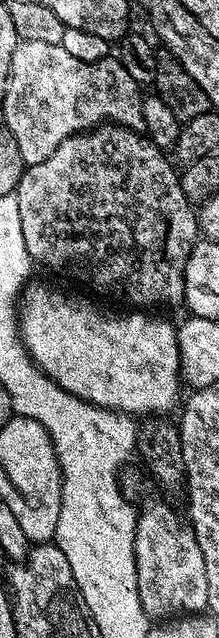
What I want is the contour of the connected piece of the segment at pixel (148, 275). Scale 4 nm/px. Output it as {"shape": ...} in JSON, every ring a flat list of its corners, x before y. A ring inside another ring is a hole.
{"shape":[[101,123,97,127,68,137,60,143,48,159,42,163,27,166,20,182,16,185,18,210,22,222,22,239,26,239,26,251,32,256,37,266,45,265,64,277,73,277,80,285,101,293,104,297,113,297,116,301,128,300,132,307,152,307,148,305,180,305,184,300,184,272,186,259,190,259,190,251,198,240,198,213,193,202,186,199,180,186,180,173,177,166,170,160,169,154,159,149,152,138,143,132,136,132,126,126]]}

